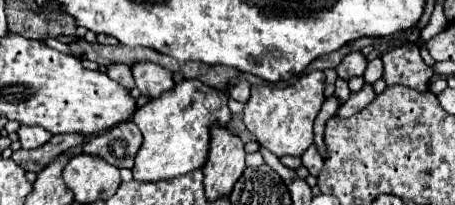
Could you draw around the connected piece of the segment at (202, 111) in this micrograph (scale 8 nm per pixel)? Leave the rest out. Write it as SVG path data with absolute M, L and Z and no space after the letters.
M183 79L181 83L175 83L173 89L149 101L133 117L133 123L143 133L143 145L133 167L135 181L149 183L201 169L209 155L211 127L227 127L229 119L231 111L227 107L227 93L217 91L199 79Z

